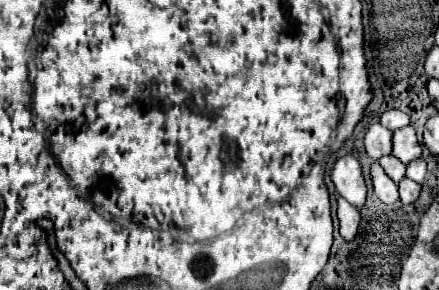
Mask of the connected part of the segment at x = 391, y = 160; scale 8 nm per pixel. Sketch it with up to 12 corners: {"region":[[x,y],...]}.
{"region":[[393,154],[381,158],[383,166],[393,182],[405,178],[405,164],[401,164]]}

